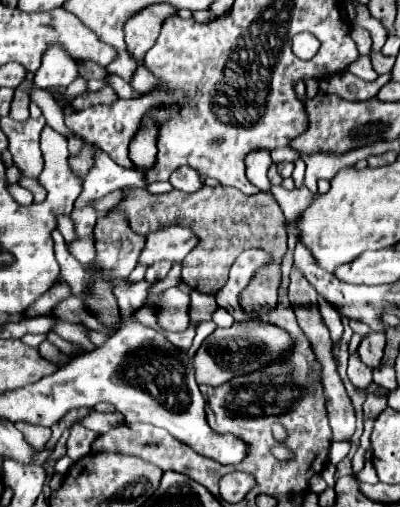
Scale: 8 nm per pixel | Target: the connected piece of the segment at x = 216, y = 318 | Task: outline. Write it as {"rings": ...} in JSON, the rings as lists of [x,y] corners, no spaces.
{"rings":[[[217,307],[212,314],[212,320],[217,327],[230,327],[234,322],[233,316],[225,308]]]}

